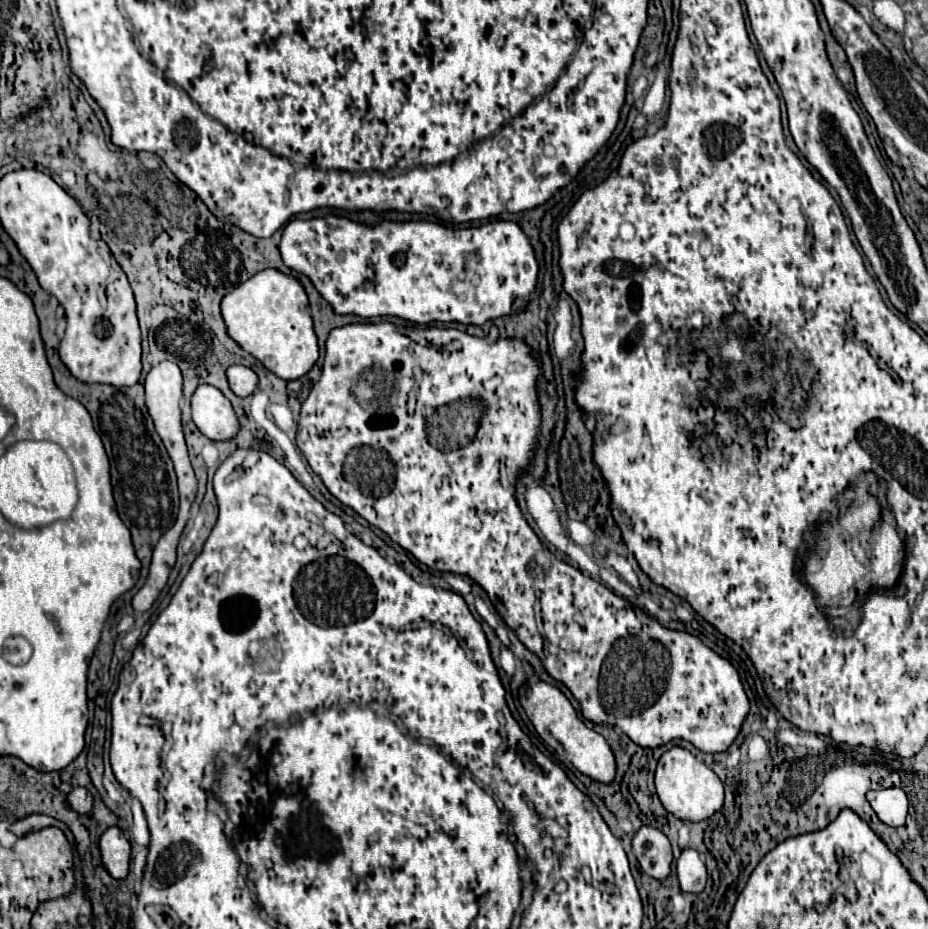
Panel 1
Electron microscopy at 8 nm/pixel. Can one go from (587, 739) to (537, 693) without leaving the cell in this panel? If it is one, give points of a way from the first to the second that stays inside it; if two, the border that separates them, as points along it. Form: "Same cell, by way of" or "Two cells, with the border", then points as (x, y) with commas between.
Same cell, by way of (565, 711)

